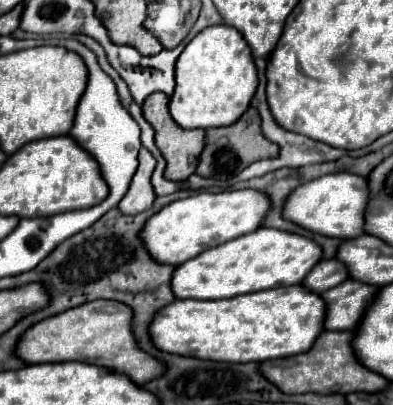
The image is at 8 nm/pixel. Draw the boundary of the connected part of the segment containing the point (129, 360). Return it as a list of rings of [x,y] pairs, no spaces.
[[[90,301],[86,305],[68,309],[64,313],[42,319],[26,329],[16,343],[16,357],[26,365],[30,363],[60,363],[60,361],[84,361],[90,365],[106,367],[114,373],[128,375],[132,383],[148,383],[162,375],[162,363],[136,347],[130,331],[132,309],[116,301]]]

